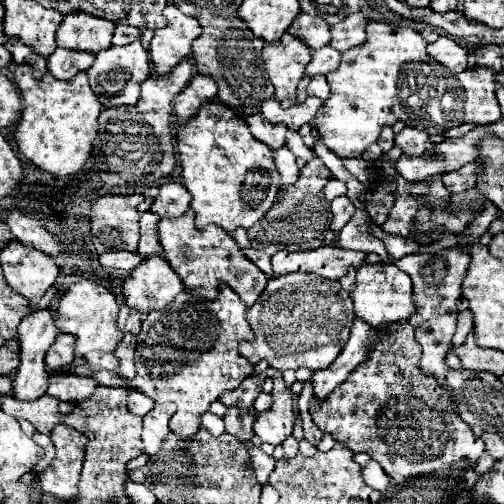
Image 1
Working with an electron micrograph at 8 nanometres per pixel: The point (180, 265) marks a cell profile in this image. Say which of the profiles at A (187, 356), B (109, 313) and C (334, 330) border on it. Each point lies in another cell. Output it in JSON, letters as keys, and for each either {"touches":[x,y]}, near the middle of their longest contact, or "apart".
{"A":{"touches":[218,293]},"B":"apart","C":{"touches":[259,294]}}

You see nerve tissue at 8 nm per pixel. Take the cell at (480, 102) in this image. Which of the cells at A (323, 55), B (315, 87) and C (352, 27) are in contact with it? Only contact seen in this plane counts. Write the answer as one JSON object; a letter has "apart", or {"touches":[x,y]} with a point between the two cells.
{"A":{"touches":[337,66]},"B":{"touches":[328,86]},"C":{"touches":[363,42]}}

